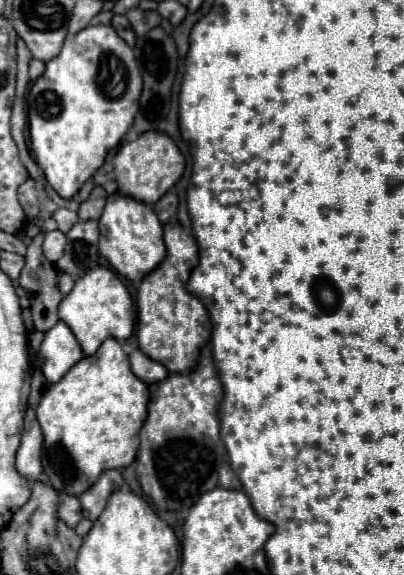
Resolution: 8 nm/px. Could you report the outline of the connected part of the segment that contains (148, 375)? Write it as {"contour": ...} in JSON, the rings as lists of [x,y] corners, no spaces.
{"contour":[[[134,351],[130,355],[130,365],[132,365],[132,373],[142,379],[144,383],[152,385],[152,383],[158,383],[158,381],[164,381],[168,377],[168,371],[164,365],[148,359],[142,351]]]}

